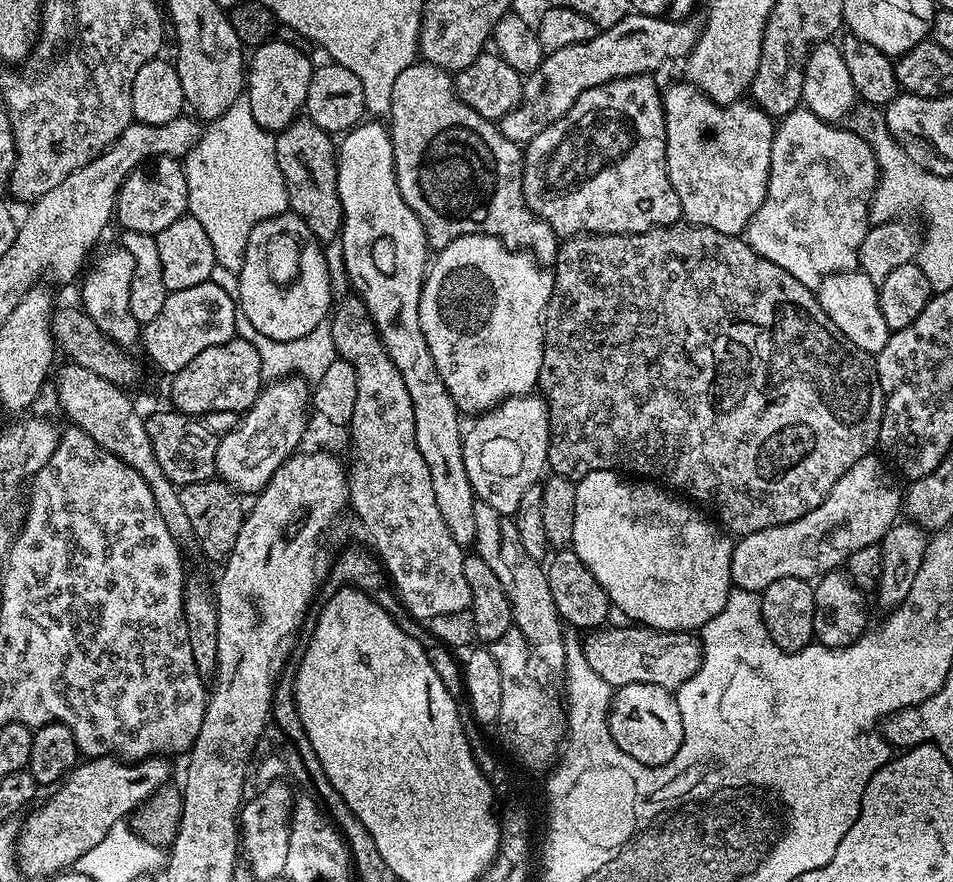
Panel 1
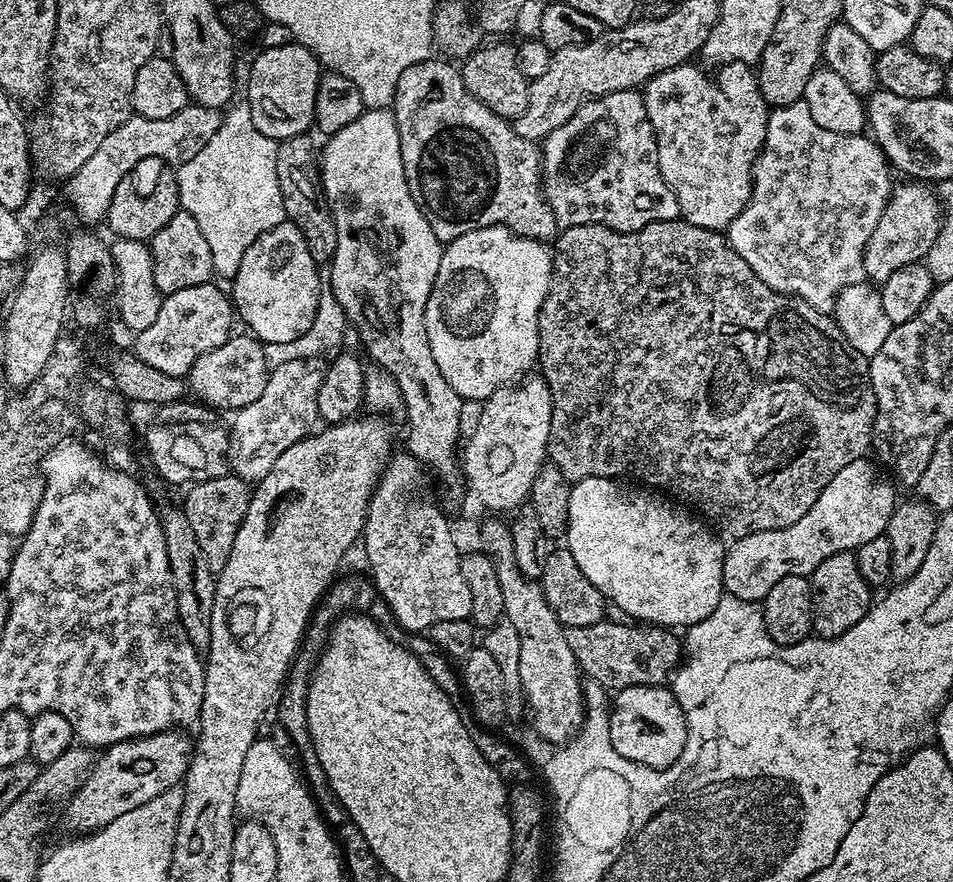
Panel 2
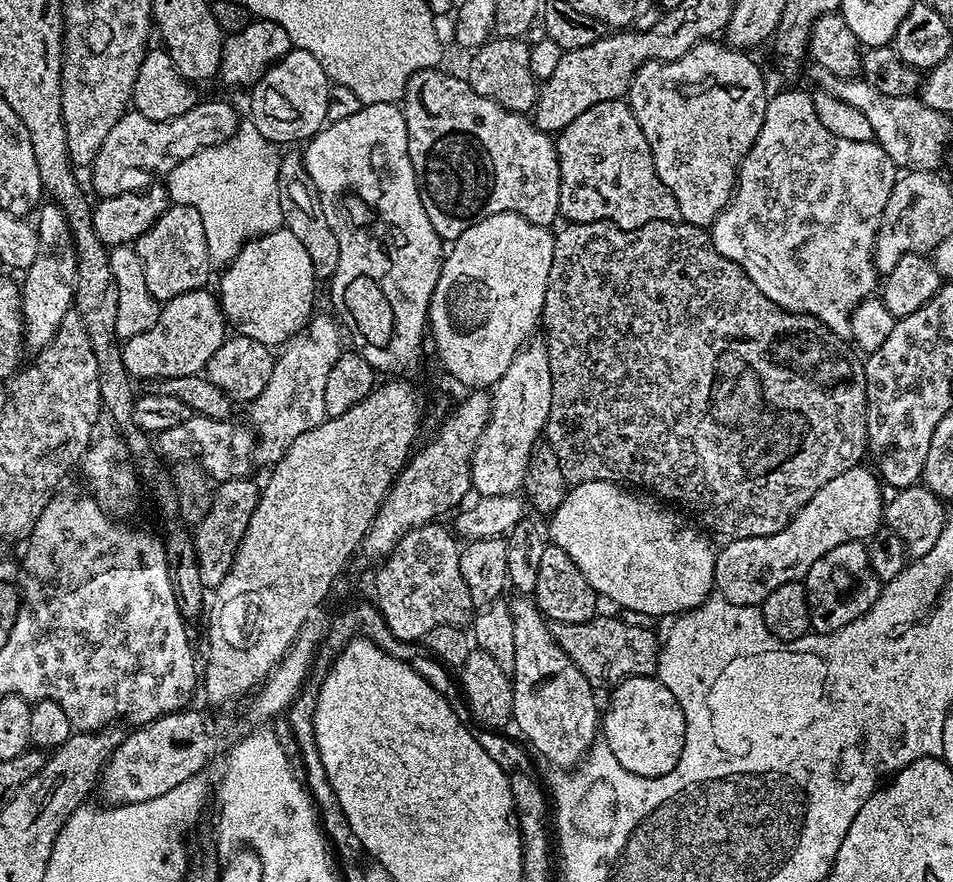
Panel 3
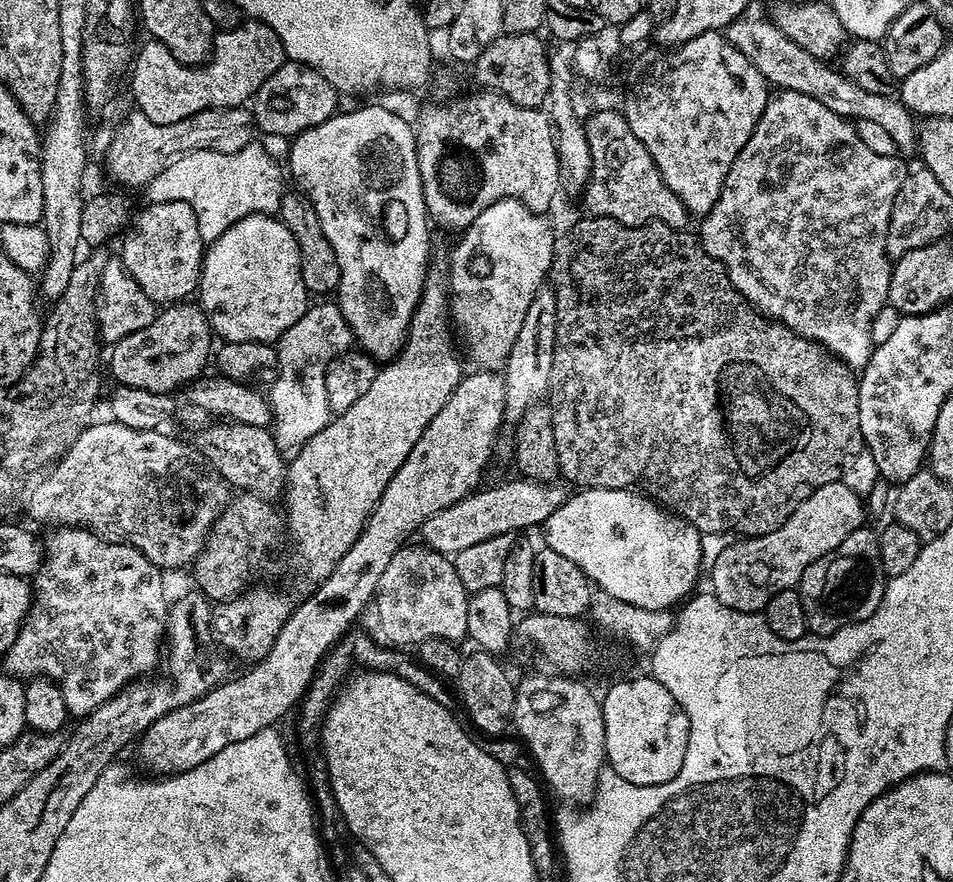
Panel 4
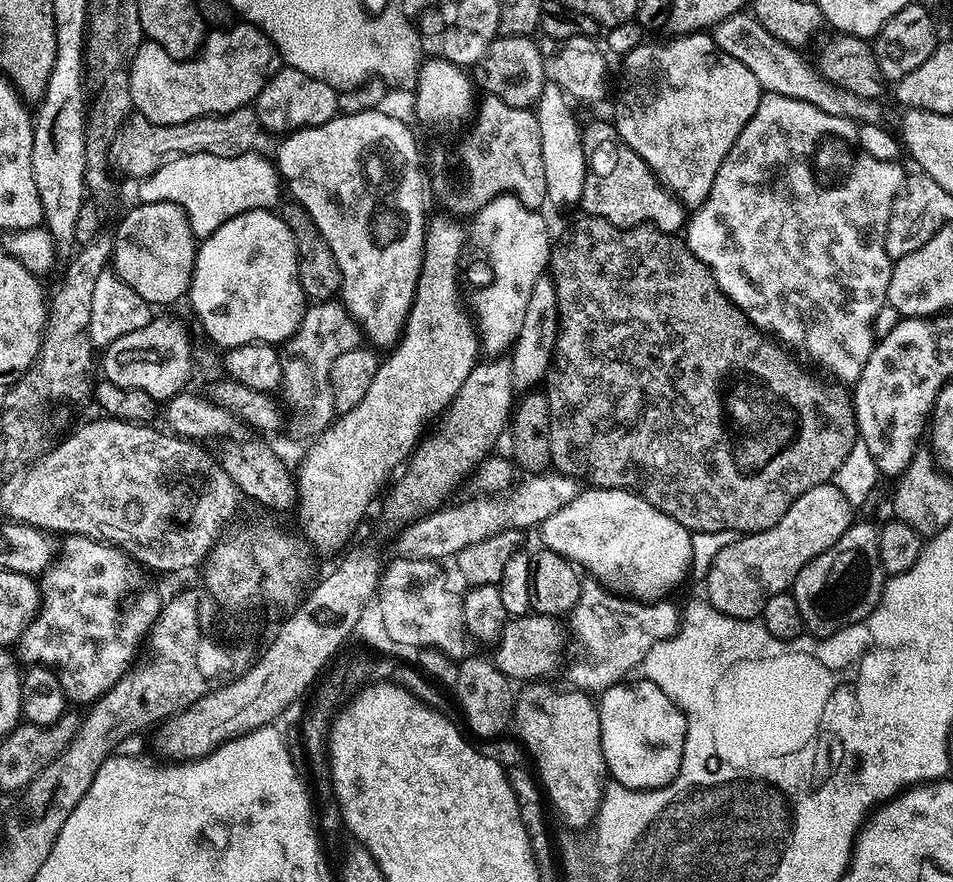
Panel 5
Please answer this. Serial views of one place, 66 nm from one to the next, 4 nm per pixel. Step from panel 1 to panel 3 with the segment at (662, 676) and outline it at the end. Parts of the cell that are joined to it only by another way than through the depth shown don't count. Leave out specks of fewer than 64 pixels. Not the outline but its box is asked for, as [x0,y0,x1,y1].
[551,614,658,690]

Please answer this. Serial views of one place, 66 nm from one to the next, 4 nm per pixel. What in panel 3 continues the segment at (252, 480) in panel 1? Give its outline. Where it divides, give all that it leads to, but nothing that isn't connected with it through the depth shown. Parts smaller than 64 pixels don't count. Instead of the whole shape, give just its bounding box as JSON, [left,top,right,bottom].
[248,315,342,466]

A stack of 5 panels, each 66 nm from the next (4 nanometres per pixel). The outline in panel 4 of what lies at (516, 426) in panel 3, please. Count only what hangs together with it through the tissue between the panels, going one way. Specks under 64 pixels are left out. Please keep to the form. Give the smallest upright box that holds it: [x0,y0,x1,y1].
[502,286,558,422]

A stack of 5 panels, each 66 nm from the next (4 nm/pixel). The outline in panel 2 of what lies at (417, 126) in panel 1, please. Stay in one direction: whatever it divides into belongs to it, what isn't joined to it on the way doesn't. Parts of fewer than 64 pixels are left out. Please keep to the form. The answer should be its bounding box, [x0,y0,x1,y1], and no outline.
[394,58,558,242]

